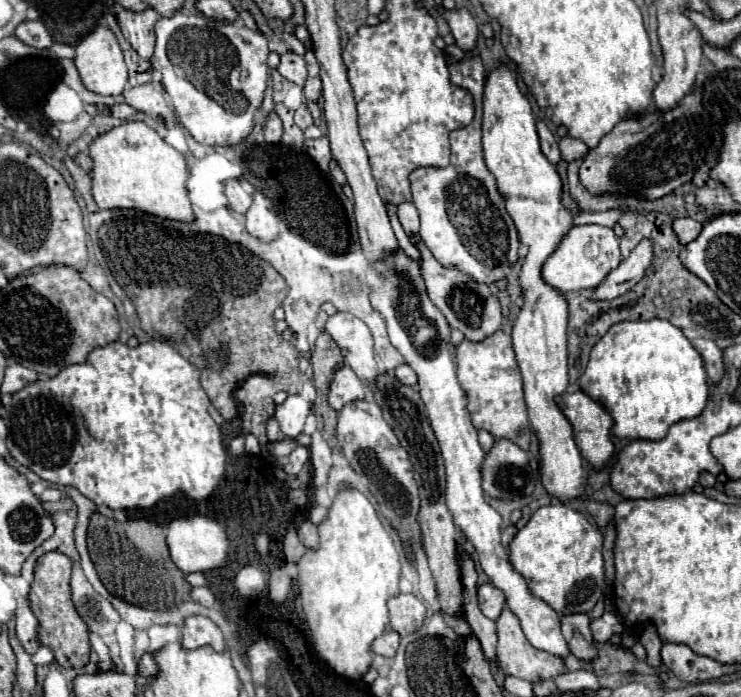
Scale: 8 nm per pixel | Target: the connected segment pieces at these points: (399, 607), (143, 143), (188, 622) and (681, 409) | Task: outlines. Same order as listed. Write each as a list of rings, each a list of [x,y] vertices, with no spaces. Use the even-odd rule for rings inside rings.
[[[396,595],[388,599],[388,609],[390,627],[400,635],[414,633],[426,617],[426,607],[416,595]]]
[[[130,121],[112,131],[96,137],[90,143],[92,167],[92,195],[102,209],[138,209],[150,215],[160,215],[164,219],[192,221],[190,199],[184,189],[186,163],[180,151],[166,145],[162,137],[150,129],[146,123]],[[146,147],[146,159],[142,157]],[[142,169],[146,175],[142,177]]]
[[[190,615],[184,619],[182,625],[182,645],[186,649],[198,649],[202,645],[210,645],[212,649],[222,651],[224,637],[212,619],[202,615]]]
[[[666,319],[612,325],[594,345],[578,385],[612,415],[612,433],[622,439],[662,439],[672,423],[698,417],[710,395],[702,355]]]

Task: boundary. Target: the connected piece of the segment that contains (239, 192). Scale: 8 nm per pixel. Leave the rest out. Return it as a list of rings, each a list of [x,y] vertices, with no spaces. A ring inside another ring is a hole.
[[[236,179],[226,181],[224,187],[226,187],[226,195],[228,195],[228,201],[230,201],[230,207],[232,207],[234,211],[238,211],[238,213],[246,213],[246,209],[248,209],[250,203],[252,203],[250,193],[246,193]]]

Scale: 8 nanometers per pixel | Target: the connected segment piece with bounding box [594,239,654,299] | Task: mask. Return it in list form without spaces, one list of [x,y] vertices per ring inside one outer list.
[[[642,239],[642,241],[632,249],[630,257],[624,259],[624,261],[608,275],[608,279],[604,279],[604,283],[600,283],[600,285],[594,289],[594,299],[614,299],[614,297],[618,297],[618,295],[628,293],[628,291],[644,277],[644,271],[650,267],[652,257],[654,257],[652,251],[654,251],[652,239]]]

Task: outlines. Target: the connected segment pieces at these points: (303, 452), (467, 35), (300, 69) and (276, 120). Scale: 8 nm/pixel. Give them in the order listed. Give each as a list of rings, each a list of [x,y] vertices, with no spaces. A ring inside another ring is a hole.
[[[296,447],[288,457],[286,457],[286,463],[284,463],[284,471],[288,475],[298,475],[300,469],[304,467],[304,463],[308,461],[308,449],[306,447]]]
[[[466,7],[462,9],[452,9],[452,11],[444,11],[440,9],[440,15],[444,17],[444,21],[450,27],[450,33],[456,39],[456,45],[464,51],[474,49],[476,45],[476,37],[478,37],[478,25],[474,21],[474,17],[470,15],[470,11]]]
[[[284,53],[280,57],[280,65],[276,67],[276,71],[284,79],[288,79],[288,81],[292,81],[292,83],[296,83],[296,85],[302,87],[304,85],[304,79],[306,79],[306,61],[304,61],[302,55]]]
[[[272,111],[264,123],[264,139],[266,143],[278,143],[282,137],[282,121],[280,117]]]

